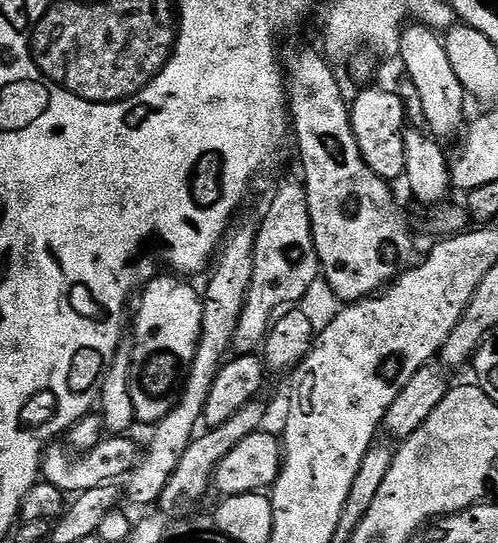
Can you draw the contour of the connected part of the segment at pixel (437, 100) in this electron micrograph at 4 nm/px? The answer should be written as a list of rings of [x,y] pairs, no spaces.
[[[408,24],[403,34],[399,36],[397,57],[398,60],[403,60],[402,72],[410,77],[421,94],[421,104],[425,107],[427,120],[426,128],[431,136],[436,139],[451,136],[454,138],[464,128],[463,108],[466,107],[467,101],[469,102],[469,97],[463,92],[461,79],[457,79],[457,74],[453,72],[453,66],[449,63],[449,55],[443,46],[443,37],[436,30],[424,25]]]

